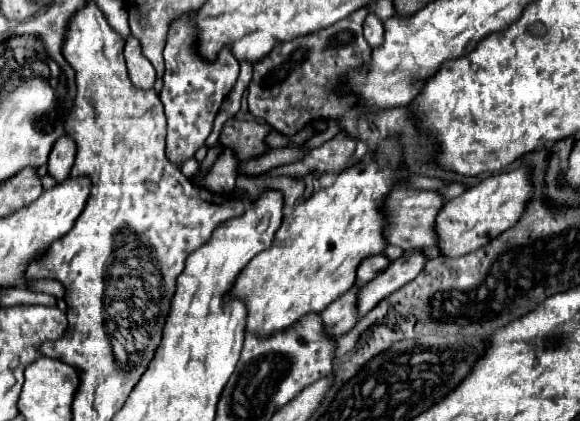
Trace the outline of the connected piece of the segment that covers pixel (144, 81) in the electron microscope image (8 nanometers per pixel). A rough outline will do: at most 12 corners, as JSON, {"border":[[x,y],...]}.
{"border":[[134,36],[126,40],[124,58],[134,86],[154,88],[154,66],[144,58]]}

